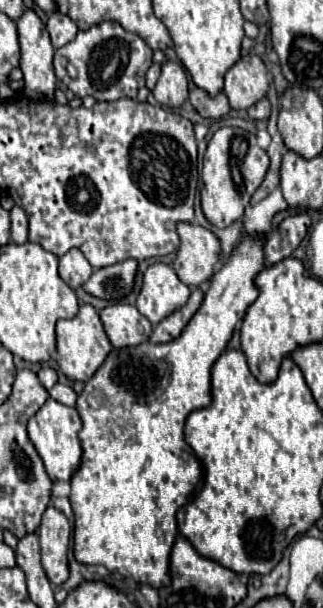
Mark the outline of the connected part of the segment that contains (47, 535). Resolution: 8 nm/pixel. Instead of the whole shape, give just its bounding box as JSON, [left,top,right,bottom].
[39,505,71,585]

